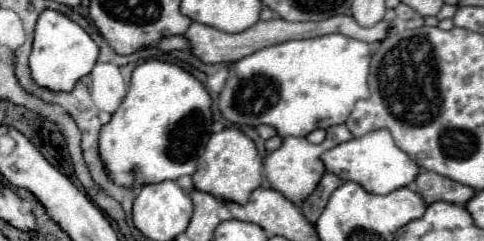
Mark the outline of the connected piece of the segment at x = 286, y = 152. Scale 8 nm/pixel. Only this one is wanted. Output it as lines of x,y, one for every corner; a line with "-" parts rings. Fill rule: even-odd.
339,124
339,126
331,126
327,130
327,138
321,142
321,144
311,144
307,142
305,138
295,138
295,136
289,136
283,140
283,144
273,150
265,160
263,160
263,174
267,178
267,182
271,184
273,190
279,190
289,202
293,202
297,208
301,206
301,202
305,202
305,198
309,198
309,194
317,188
317,182
321,180
321,176
325,174
325,167
323,162
319,160
319,156
323,152
327,152
329,148
341,144
341,142
347,142
351,140
351,132
347,130
345,124

